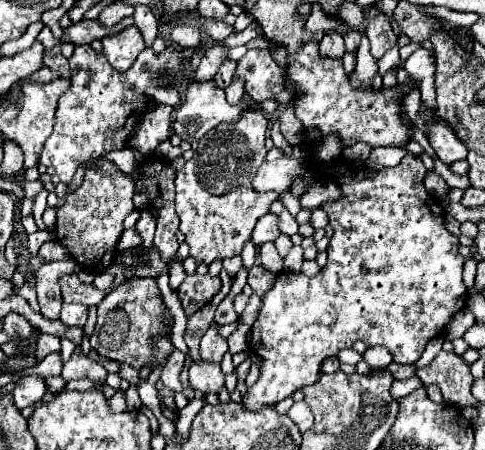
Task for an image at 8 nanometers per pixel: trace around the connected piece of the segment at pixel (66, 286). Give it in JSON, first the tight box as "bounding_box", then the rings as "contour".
{"bounding_box":[60,273,106,305],"contour":[[[66,273],[60,277],[62,299],[64,303],[82,303],[82,305],[98,305],[104,299],[106,291],[98,291],[92,285],[82,283],[76,273]]]}

